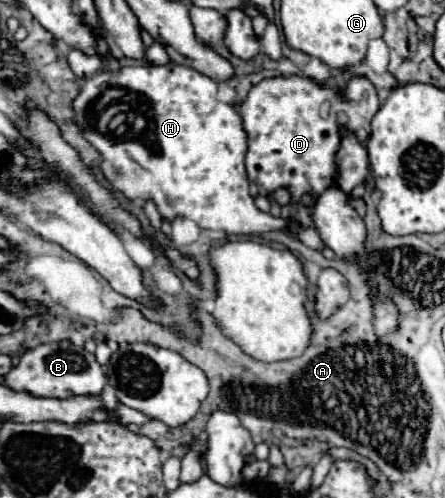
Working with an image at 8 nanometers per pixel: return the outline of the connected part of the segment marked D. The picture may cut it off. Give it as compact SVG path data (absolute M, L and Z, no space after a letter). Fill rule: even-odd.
M295 75L263 79L249 91L241 107L237 107L247 133L249 149L245 155L245 167L249 181L259 187L261 195L287 187L293 201L299 201L299 197L307 191L317 197L333 185L335 179L335 153L339 149L337 131L341 123L351 131L369 131L377 109L379 97L367 79L351 79L341 99L335 97L333 89L323 89L307 77ZM341 115L345 117L343 121Z

